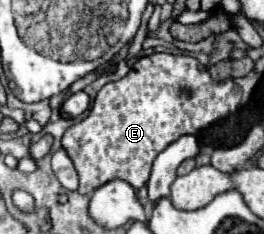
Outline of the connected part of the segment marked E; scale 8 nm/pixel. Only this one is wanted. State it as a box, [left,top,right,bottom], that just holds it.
[62,53,242,195]

